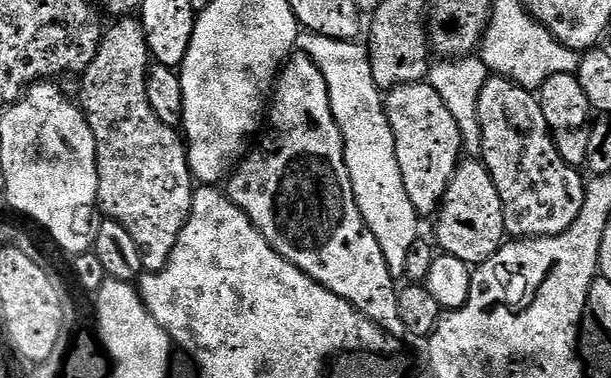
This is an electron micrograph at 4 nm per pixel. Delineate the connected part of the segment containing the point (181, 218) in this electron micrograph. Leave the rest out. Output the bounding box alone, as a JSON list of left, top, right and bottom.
[80,17,196,248]

